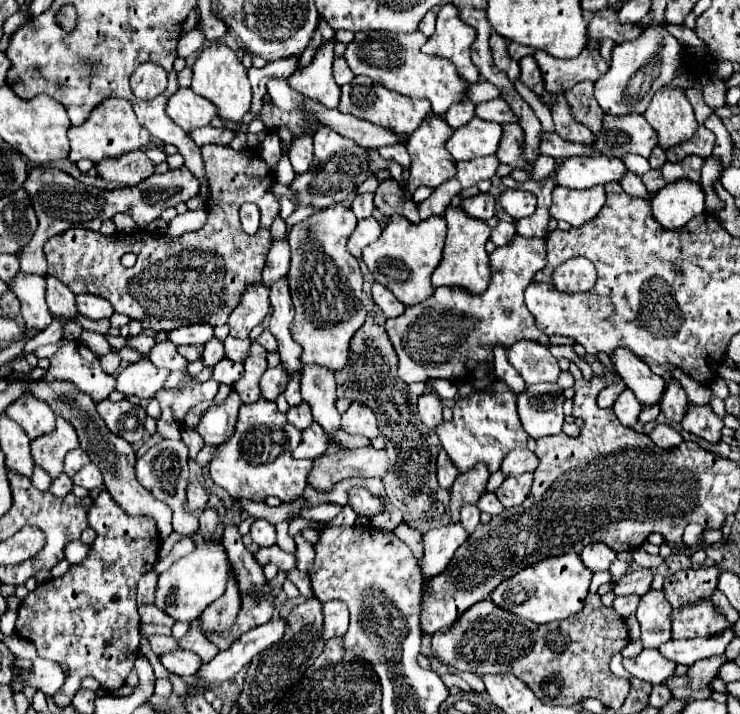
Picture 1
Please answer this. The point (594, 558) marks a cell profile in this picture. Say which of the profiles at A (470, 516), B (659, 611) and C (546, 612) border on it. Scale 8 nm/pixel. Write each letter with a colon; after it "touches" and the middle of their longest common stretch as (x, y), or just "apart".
A: apart
B: apart
C: touches (585, 565)

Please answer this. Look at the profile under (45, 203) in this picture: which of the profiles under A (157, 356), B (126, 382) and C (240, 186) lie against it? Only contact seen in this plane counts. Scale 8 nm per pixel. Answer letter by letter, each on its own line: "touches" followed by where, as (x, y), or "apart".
A: apart
B: apart
C: touches (60, 233)

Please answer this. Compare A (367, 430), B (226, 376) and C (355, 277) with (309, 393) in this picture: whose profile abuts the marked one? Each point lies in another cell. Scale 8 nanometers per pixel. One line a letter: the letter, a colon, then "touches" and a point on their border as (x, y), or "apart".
A: touches (340, 423)
B: apart
C: touches (318, 365)

